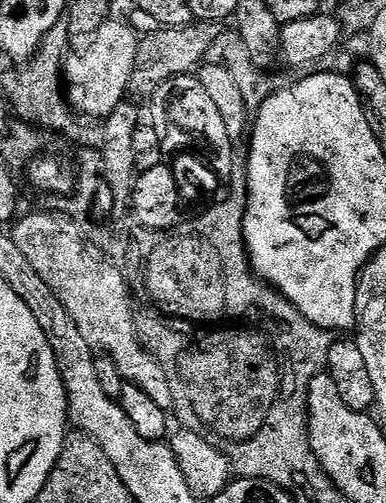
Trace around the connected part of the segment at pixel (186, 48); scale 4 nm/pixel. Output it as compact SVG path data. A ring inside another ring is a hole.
M194 21L188 27L166 27L153 35L143 36L136 49L131 94L148 97L174 76L193 74L205 62L204 54L219 41L220 27L216 21Z

